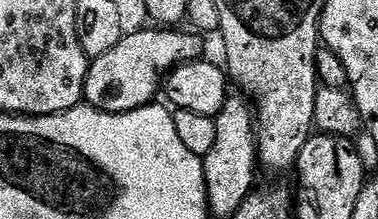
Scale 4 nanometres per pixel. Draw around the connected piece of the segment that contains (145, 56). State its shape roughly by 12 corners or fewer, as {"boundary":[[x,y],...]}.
{"boundary":[[193,31],[126,32],[89,62],[84,104],[154,104],[178,65],[202,60]]}

